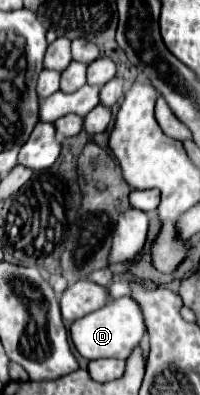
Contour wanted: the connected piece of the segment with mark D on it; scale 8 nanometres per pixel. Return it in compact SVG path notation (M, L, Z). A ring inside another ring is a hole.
M121 297L111 301L107 307L101 307L83 319L77 319L71 329L71 339L75 349L85 359L103 359L103 357L115 357L115 359L127 359L131 355L131 349L139 345L143 333L145 333L145 321L141 307L131 297Z

